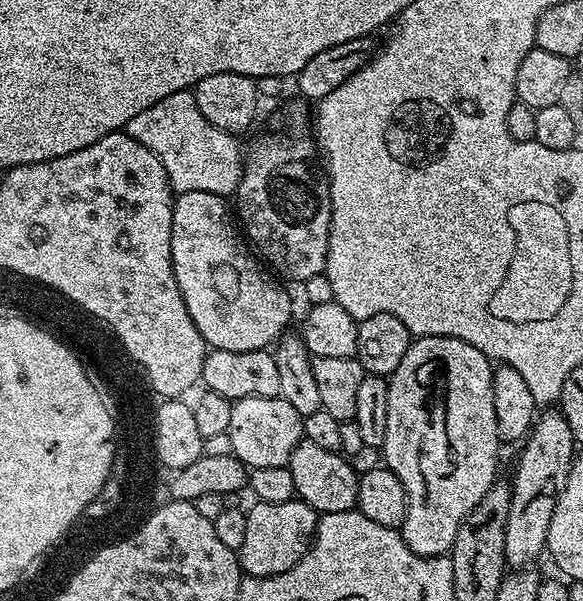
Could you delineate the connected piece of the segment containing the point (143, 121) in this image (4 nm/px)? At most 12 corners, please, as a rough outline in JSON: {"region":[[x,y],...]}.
{"region":[[191,90],[129,120],[176,195],[231,196],[240,139],[201,116]]}

